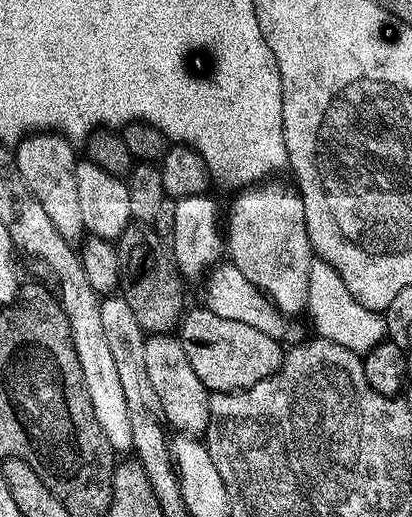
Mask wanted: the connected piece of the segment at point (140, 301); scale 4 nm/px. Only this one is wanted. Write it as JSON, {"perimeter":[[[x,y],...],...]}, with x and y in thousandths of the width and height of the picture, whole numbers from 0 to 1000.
{"perimeter":[[[323,429],[289,456],[279,472],[289,501],[289,557],[313,584],[333,623],[342,623],[350,644],[405,646],[434,625],[449,602],[444,553],[434,545],[439,528],[427,516],[417,482],[376,451],[357,429]]]}

